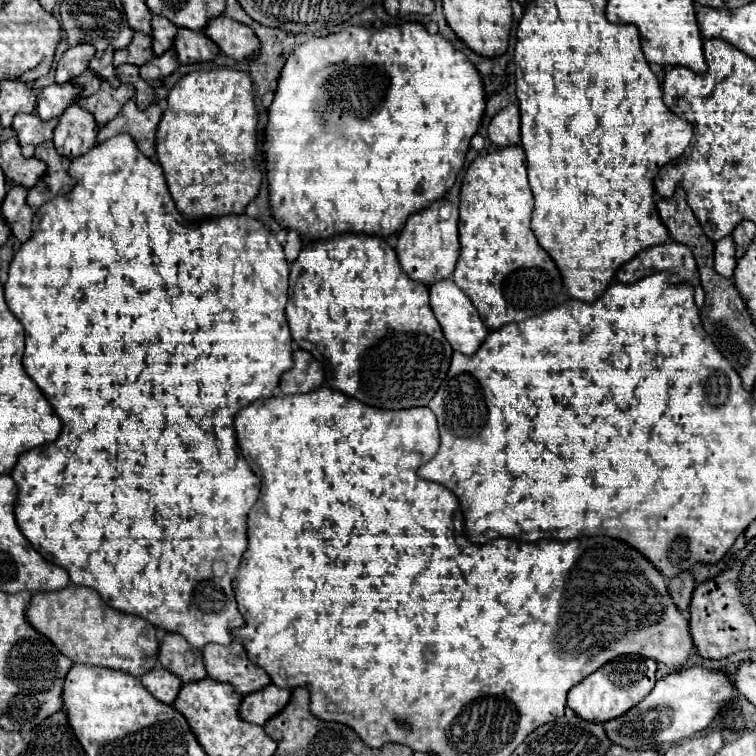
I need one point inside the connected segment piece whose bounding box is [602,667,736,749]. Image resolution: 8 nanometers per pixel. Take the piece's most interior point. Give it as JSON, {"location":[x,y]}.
{"location":[681,704]}

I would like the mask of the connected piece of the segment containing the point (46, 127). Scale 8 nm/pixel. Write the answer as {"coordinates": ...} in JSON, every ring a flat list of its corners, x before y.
{"coordinates":[[18,113,14,117,14,123,12,123,12,129,16,131,16,137,20,141,20,147,22,147,22,153,24,157,32,157,34,155,34,147,44,143,44,141,50,141,50,127,54,129,56,127,56,119,50,121,42,121,38,115,30,113]]}

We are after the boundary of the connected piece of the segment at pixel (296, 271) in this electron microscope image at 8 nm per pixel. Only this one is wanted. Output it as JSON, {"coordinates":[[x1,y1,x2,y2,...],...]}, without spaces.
{"coordinates":[[344,233,332,239,316,239,304,245,304,249,300,251,298,259,290,265,290,291,288,291,288,305,286,305,286,319,288,319,288,327,292,333,292,339,298,343,300,349,310,351,316,359,318,353,324,357,324,371,326,371,326,385,330,385,332,389,338,389,366,405,372,407,380,407,380,409,406,409,406,407,420,407,420,405,428,405,428,401,434,397,434,393,438,391,440,383,446,377,448,365,450,365,450,357,452,357,452,347,446,343,446,337,442,335,442,329,428,305,428,287,412,281,398,263,398,257,394,253,394,249,384,243,380,237,374,235,352,235,352,233]]}

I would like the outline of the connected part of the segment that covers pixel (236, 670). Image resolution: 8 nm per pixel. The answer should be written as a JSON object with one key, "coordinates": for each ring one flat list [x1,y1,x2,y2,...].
{"coordinates":[[232,641,228,647,210,643,202,649,202,655,208,677,234,685,240,695,248,695,270,685,270,677,248,659,240,641]]}

